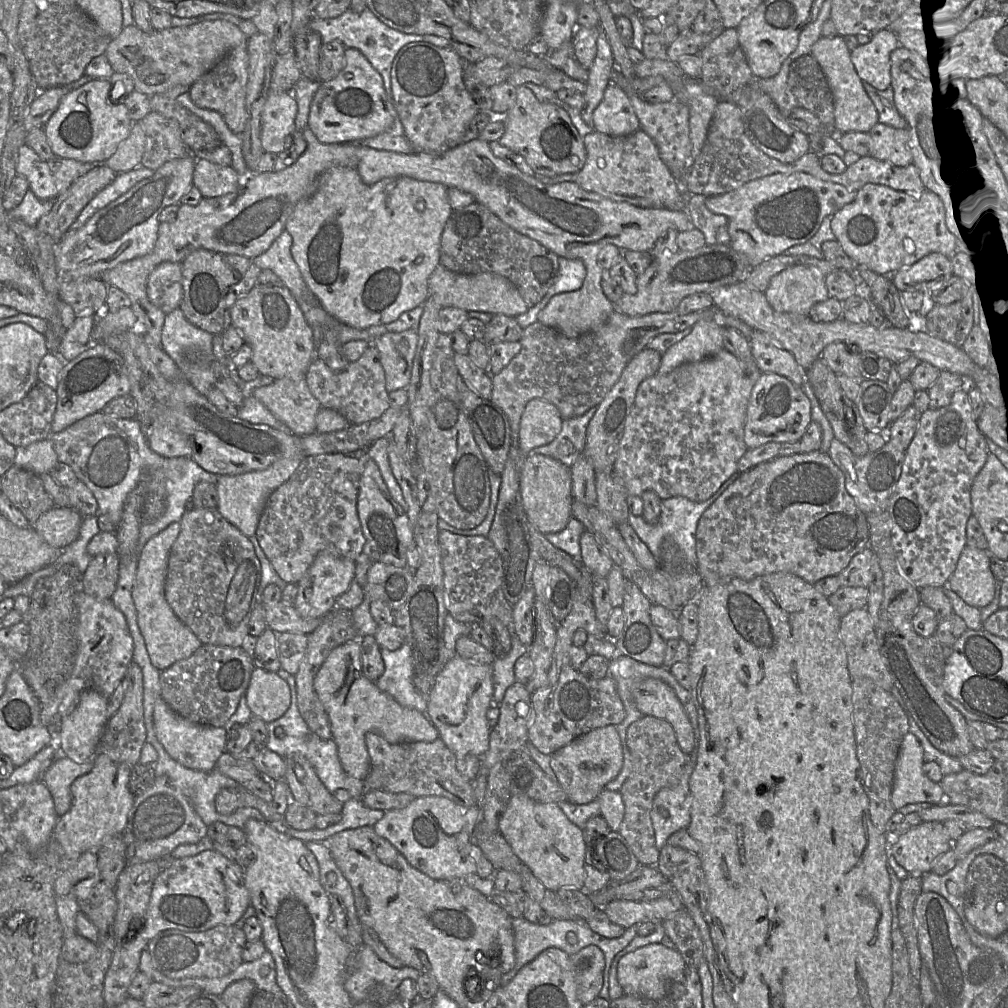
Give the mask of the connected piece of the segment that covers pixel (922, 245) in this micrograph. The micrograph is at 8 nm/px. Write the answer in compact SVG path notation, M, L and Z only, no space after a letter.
M866 184L860 188L853 202L832 215L831 230L849 257L862 264L861 266L866 266L882 275L892 275L933 252L955 257L969 245L966 238L950 221L948 210L936 193L930 190L910 193L881 184Z

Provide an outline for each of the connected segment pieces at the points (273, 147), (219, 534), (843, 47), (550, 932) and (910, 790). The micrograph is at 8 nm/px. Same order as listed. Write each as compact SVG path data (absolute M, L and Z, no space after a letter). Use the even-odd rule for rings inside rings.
M290 91L268 94L261 117L261 144L265 152L279 154L289 147L291 136L296 131L297 112L298 105Z
M193 508L180 520L180 532L168 557L164 593L167 603L202 644L239 647L248 633L253 609L260 602L261 564L253 544L217 508Z
M839 35L821 37L811 49L811 55L815 57L821 66L833 94L835 126L838 134L869 132L879 123L877 109L864 89L863 80L855 70L850 53L851 51L843 40L843 36Z
M522 916L512 920L512 927L515 939L515 964L510 971L500 978L500 987L507 985L521 968L534 960L547 948L558 948L567 955L572 956L587 946L596 946L603 952L605 968L609 968L610 972L610 967L615 956L638 935L638 925L633 925L625 929L619 938L604 938L593 932L586 923L579 920L552 920L548 925L537 925L527 921ZM568 932L573 932L576 935L577 941L575 944L568 943L566 939Z
M909 731L903 738L895 765L891 802L896 811L908 804L927 802L932 805L938 805L943 803L946 799L941 784L931 781L925 775L923 771L923 754L921 743L916 736Z

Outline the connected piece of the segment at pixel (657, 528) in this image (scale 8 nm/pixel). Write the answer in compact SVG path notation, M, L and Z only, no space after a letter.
M717 492L708 500L703 502L695 502L683 496L674 496L667 499L662 499L661 515L656 524L650 524L645 521L643 516L636 516L630 512L628 522L633 527L639 538L647 545L652 554L658 560L660 565L660 545L664 539L671 539L683 557L683 565L675 565L675 569L680 570L685 566L692 569L697 569L697 555L696 555L696 529L697 524L705 512L717 497Z

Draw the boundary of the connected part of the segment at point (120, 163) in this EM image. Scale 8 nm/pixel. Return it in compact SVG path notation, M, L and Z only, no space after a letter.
M132 123L130 135L105 164L117 174L131 171L141 166L145 144L146 135L141 123Z

